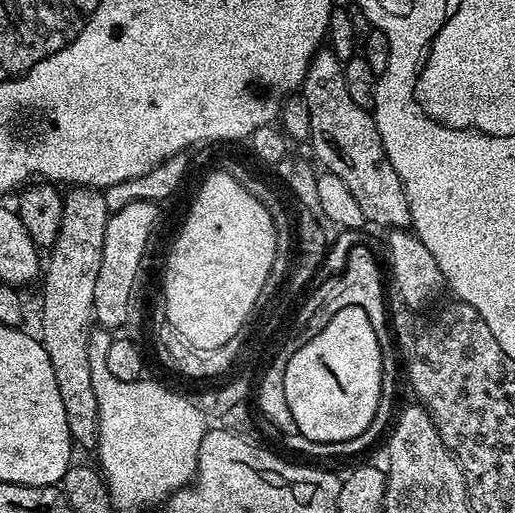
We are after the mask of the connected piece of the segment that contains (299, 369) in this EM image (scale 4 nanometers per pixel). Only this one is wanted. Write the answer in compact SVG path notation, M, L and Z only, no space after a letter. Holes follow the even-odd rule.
M343 310L325 328L327 330L320 328L320 332L307 341L306 349L289 361L284 371L287 398L306 442L345 444L360 436L376 416L378 402L384 396L382 353L376 332L370 331L370 324L361 310ZM338 352L342 354L340 362L350 360L350 378L344 376L342 366L336 366Z

